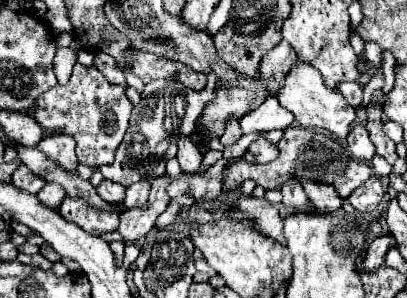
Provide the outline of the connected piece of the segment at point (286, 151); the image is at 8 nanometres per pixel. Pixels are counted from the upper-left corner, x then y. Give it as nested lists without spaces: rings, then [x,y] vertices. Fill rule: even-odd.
[[[297,126],[287,128],[285,146],[279,146],[279,150],[281,150],[279,158],[269,164],[263,164],[263,166],[249,164],[249,168],[233,166],[235,174],[241,176],[243,172],[243,174],[249,174],[249,178],[257,178],[257,168],[261,168],[261,186],[279,188],[283,182],[287,182],[287,178],[291,178],[291,170],[295,170],[295,174],[299,174],[299,180],[319,178],[323,182],[331,182],[331,186],[335,186],[341,198],[347,198],[355,188],[359,188],[371,176],[371,168],[365,162],[355,162],[355,158],[347,154],[347,146],[343,142],[335,142],[335,138],[327,138],[325,134],[317,130],[307,130],[307,128],[297,128]],[[263,168],[265,168],[265,178],[263,178]]]

